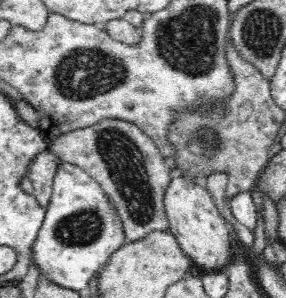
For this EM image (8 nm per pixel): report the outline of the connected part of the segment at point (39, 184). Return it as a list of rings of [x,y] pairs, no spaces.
[[[44,150],[35,156],[35,160],[28,168],[27,177],[33,185],[34,199],[43,210],[47,210],[53,194],[53,180],[57,174],[61,161],[57,155],[51,151]]]

